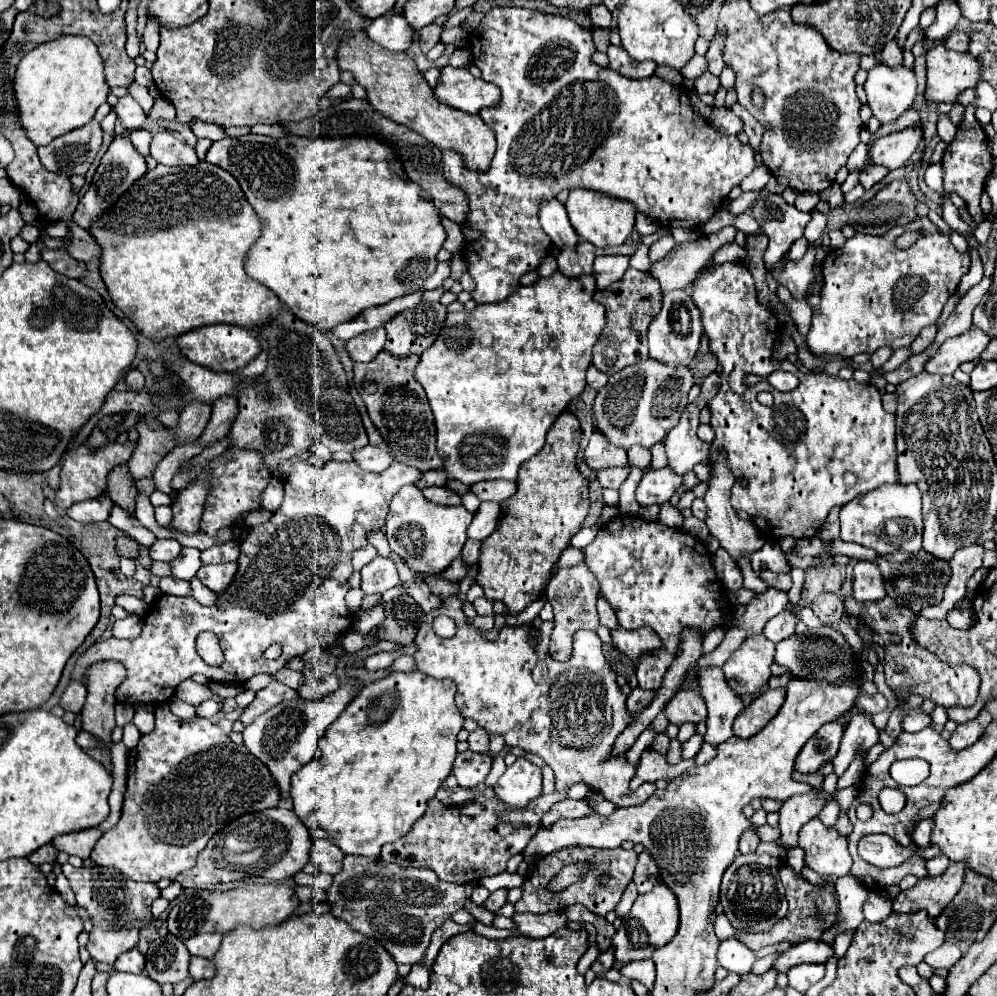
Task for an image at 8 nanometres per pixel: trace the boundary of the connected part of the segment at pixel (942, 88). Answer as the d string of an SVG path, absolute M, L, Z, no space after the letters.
M935 44L927 50L927 90L925 90L925 100L927 102L937 102L937 104L951 104L952 109L949 112L951 121L955 125L959 125L963 119L965 107L957 102L957 98L963 90L973 88L977 84L981 66L979 62L969 54L961 54L961 52L953 52L947 50L943 44Z

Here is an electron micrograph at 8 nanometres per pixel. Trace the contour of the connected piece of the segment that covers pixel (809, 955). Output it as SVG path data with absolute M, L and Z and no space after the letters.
M807 940L795 946L789 946L787 950L779 952L775 962L773 962L773 970L787 974L793 966L799 964L823 964L827 962L831 956L831 946L827 946L825 942L815 942L815 940Z

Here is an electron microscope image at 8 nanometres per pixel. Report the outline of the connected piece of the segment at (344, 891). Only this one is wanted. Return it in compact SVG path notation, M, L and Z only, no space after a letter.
M345 856L343 870L333 876L333 884L325 894L333 916L379 940L397 964L411 966L423 958L433 932L467 904L465 886L439 880L431 868L403 868L365 856Z

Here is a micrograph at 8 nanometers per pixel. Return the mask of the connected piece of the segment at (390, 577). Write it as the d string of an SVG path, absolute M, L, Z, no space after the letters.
M377 556L361 568L361 590L365 594L383 594L399 584L397 568L389 558Z

